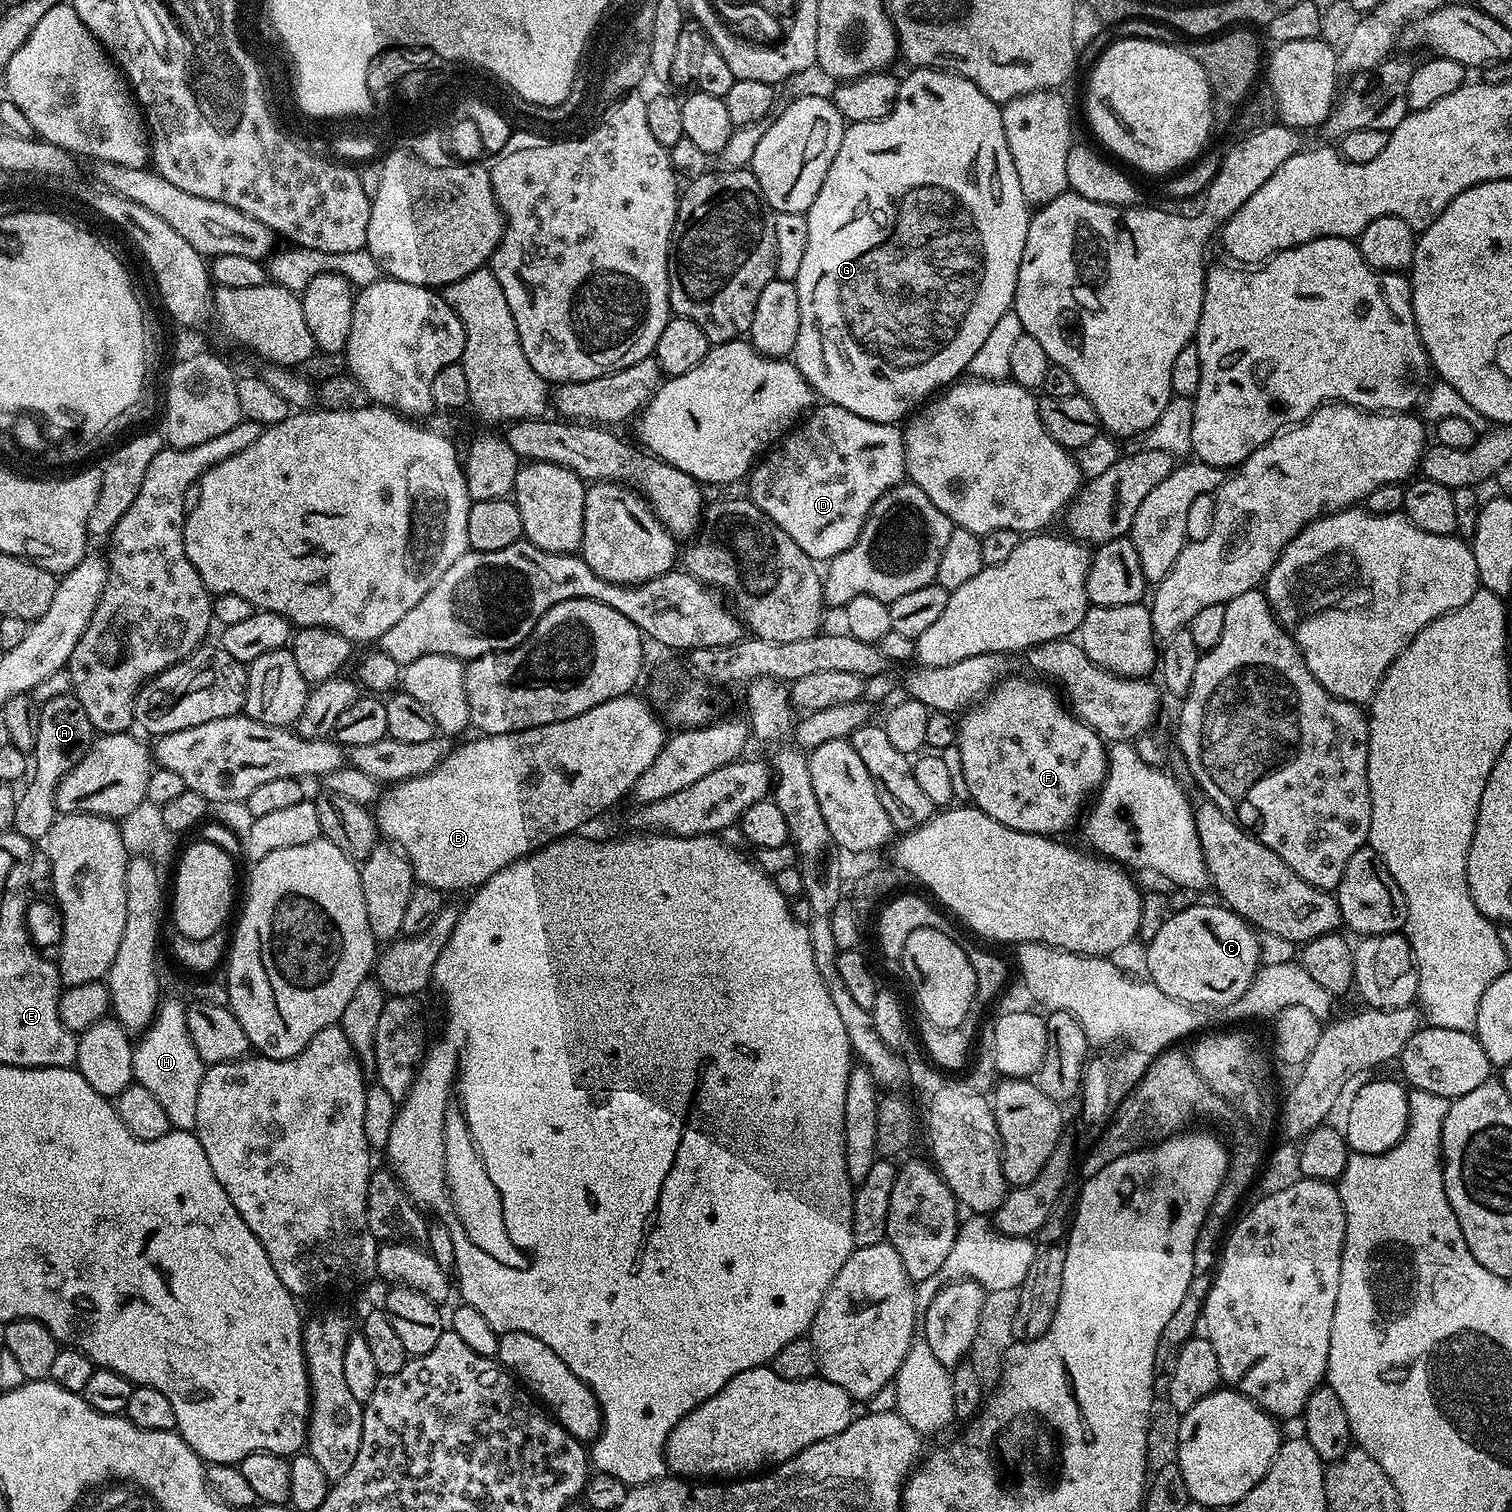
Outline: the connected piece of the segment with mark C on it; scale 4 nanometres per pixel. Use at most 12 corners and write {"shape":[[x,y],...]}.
{"shape":[[1231,908],[1172,912],[1146,944],[1151,983],[1193,1006],[1240,1000],[1261,967]]}

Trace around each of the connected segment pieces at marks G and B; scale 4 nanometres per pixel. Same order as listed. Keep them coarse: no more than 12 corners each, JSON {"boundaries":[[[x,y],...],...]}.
{"boundaries":[[[912,68],[806,213],[797,370],[903,421],[1013,307],[1001,105]],[[636,694],[381,791],[417,881],[475,890],[658,758]]]}

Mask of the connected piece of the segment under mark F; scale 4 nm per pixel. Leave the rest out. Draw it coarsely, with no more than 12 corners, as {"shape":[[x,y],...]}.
{"shape":[[1001,679],[959,717],[967,799],[1052,836],[1108,773],[1051,683]]}

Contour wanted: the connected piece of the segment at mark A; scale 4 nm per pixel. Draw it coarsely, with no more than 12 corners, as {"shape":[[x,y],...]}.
{"shape":[[74,694],[39,705],[30,775],[14,831],[47,837],[56,787],[88,753],[94,729]]}

